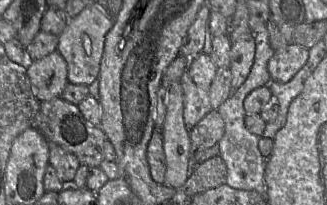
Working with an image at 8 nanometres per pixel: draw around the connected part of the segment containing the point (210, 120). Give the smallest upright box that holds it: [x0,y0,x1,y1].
[190,110,225,156]

